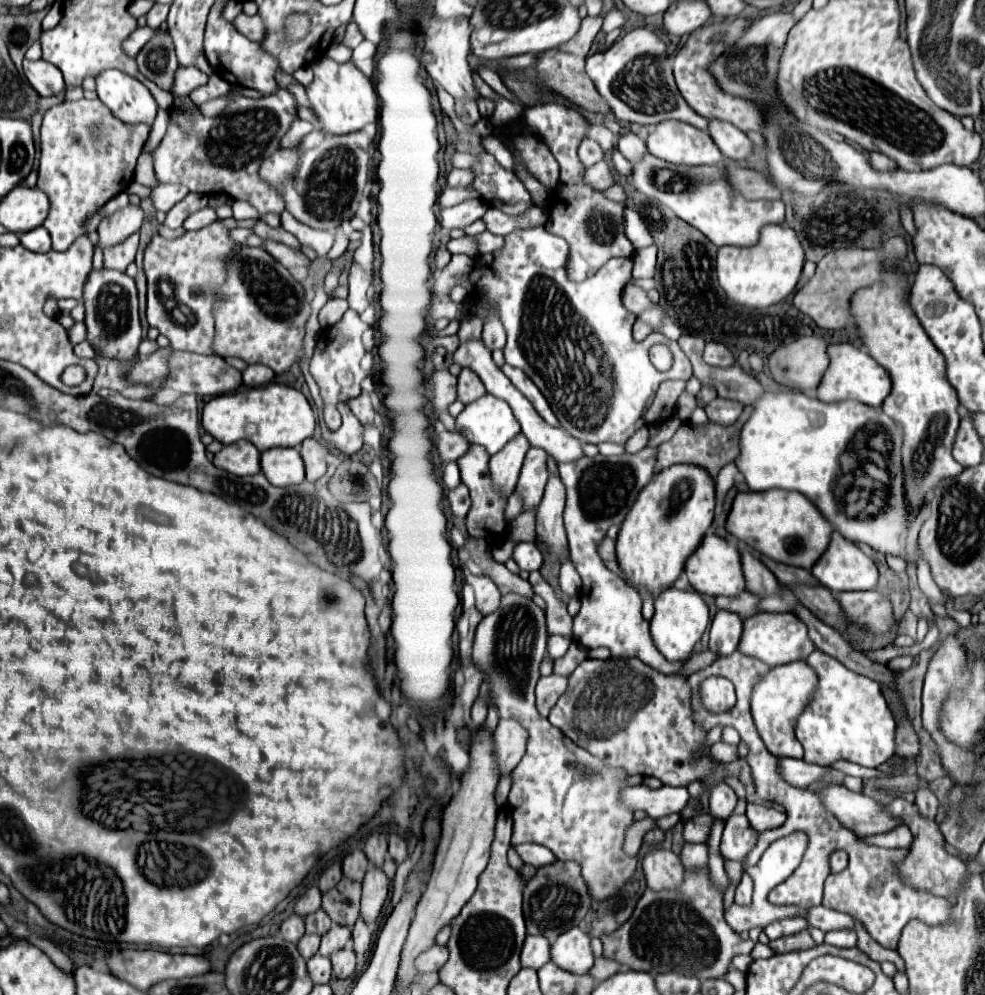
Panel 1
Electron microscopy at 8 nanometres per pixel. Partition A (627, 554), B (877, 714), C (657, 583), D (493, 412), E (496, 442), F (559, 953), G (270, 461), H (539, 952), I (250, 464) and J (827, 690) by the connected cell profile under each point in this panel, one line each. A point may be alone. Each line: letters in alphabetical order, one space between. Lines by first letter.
A C
B J
D E
F
G
H
I

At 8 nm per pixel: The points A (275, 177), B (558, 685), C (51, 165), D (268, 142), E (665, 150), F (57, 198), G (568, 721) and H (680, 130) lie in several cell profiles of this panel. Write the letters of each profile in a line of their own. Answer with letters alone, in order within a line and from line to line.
A
B
C F
D
E H
G

